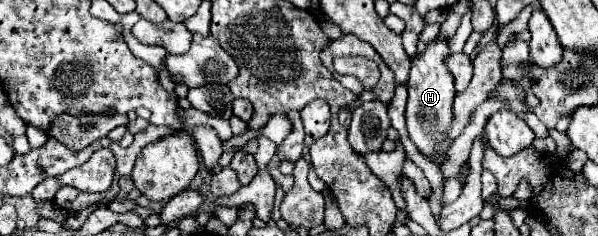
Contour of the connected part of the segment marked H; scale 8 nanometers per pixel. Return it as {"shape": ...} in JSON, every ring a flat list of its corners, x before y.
{"shape":[[446,42,428,44,426,52,412,60,410,80,408,80,408,104,406,104,406,126,410,140,418,146,424,156,436,158,438,144,446,142,446,130,452,124,452,102,454,102,454,78,446,72,444,58,448,56]]}

